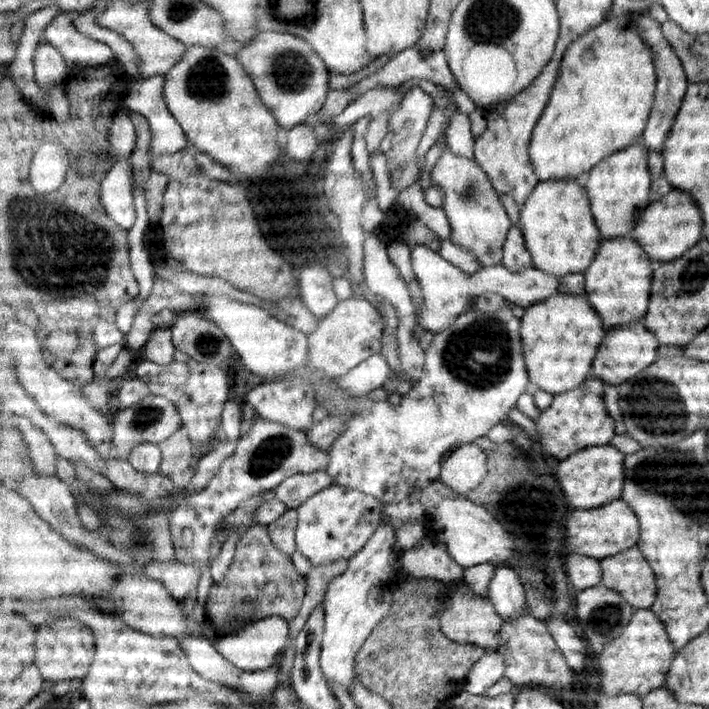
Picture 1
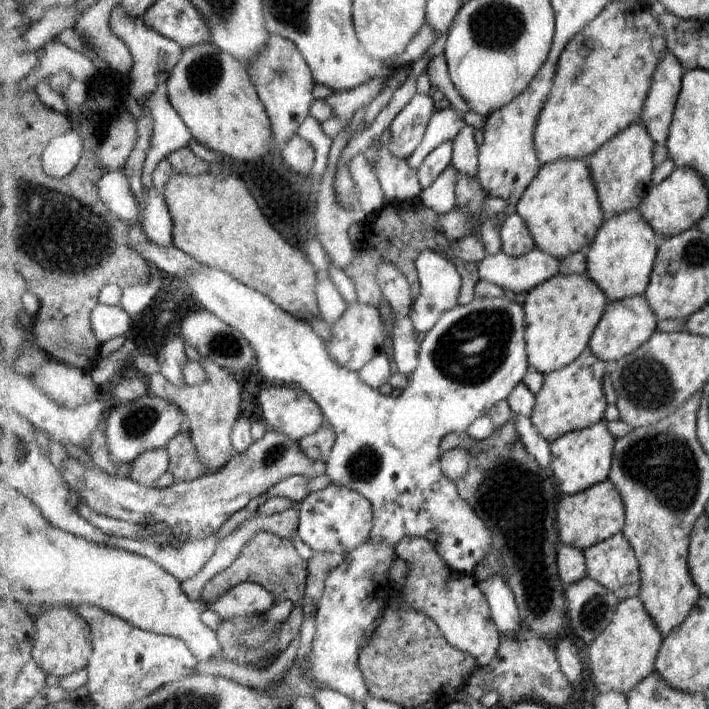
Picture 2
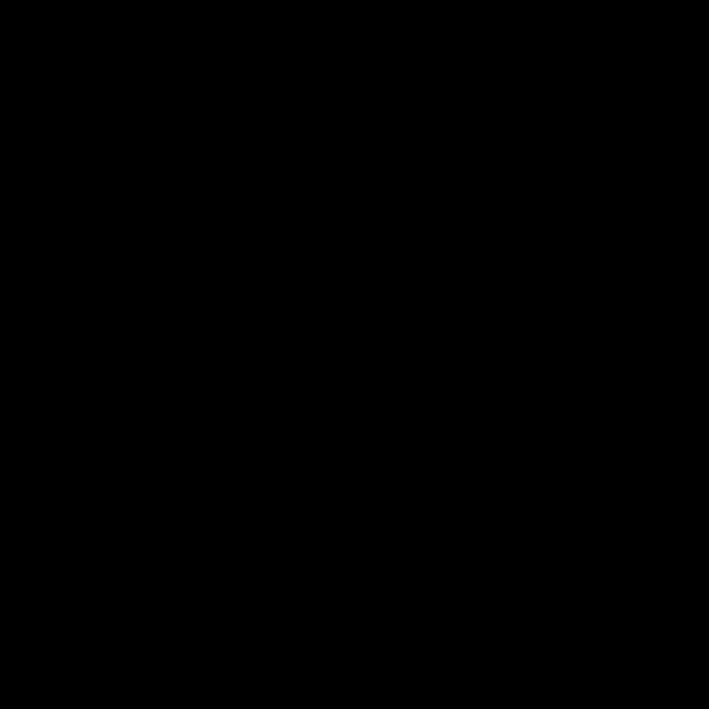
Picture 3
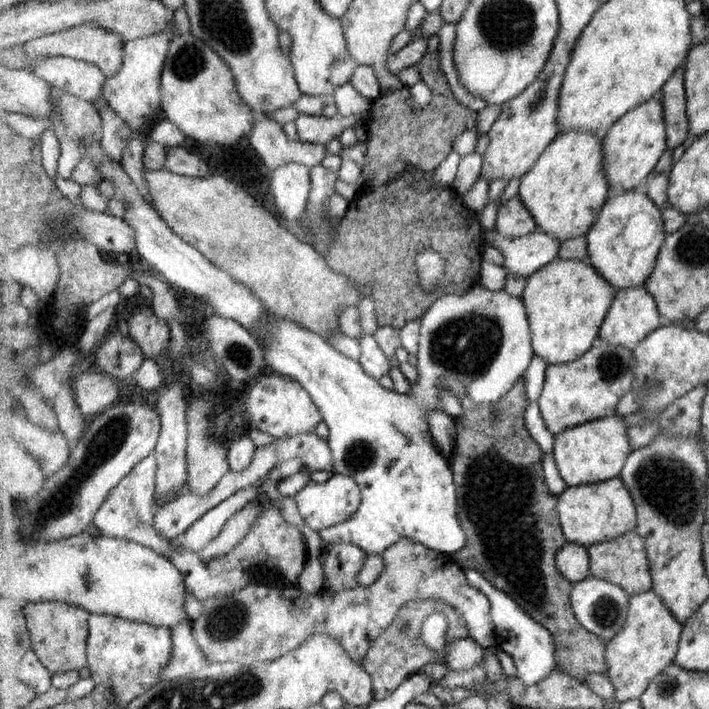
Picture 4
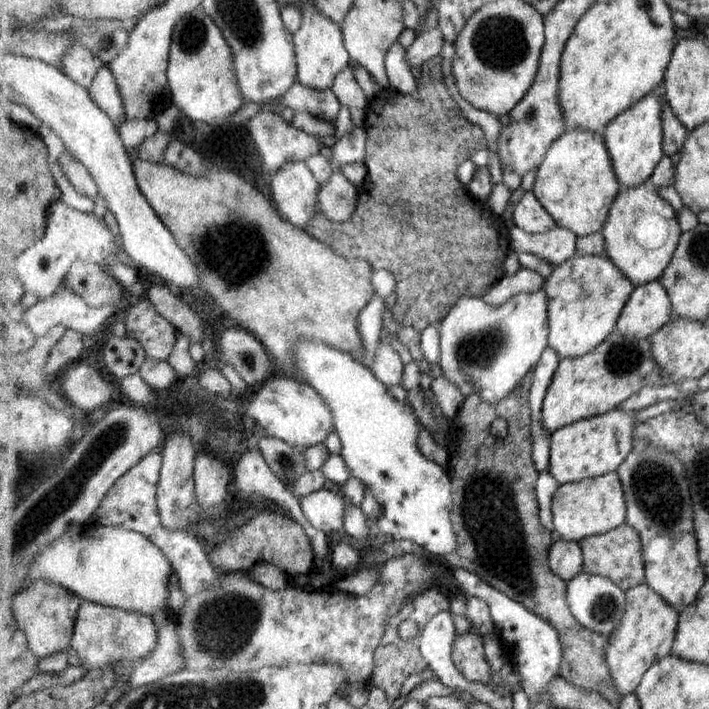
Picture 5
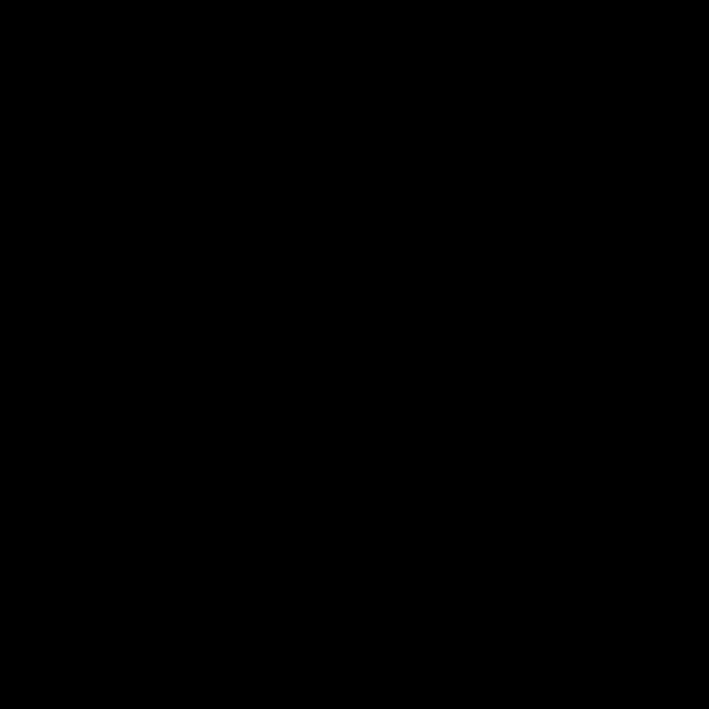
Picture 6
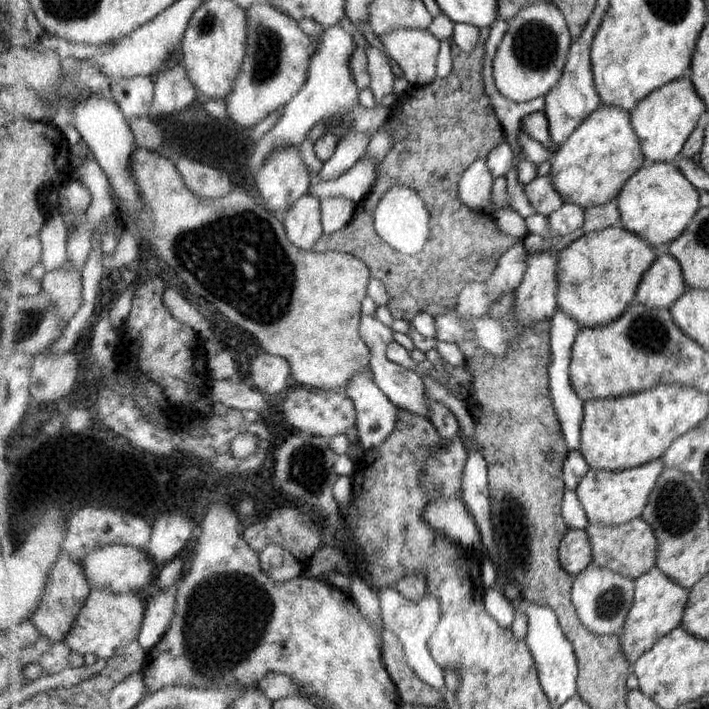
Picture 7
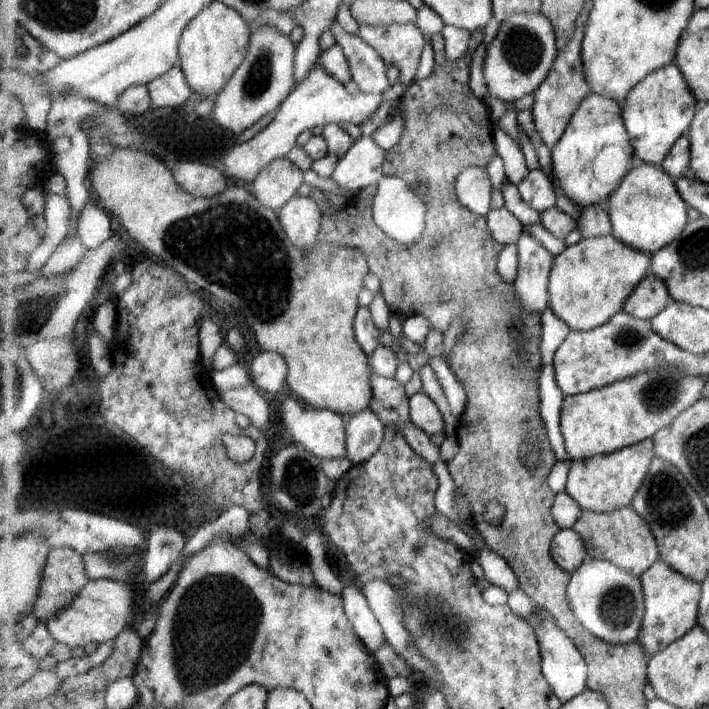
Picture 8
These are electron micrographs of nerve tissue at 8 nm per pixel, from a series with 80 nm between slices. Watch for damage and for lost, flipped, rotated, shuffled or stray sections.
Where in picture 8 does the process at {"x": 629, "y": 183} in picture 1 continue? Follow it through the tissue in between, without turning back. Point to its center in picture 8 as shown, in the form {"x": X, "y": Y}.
{"x": 657, "y": 112}

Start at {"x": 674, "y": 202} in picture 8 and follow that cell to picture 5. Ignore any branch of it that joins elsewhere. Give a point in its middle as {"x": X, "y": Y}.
{"x": 642, "y": 266}

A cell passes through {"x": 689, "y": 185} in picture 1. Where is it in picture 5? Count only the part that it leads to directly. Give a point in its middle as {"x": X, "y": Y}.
{"x": 693, "y": 87}

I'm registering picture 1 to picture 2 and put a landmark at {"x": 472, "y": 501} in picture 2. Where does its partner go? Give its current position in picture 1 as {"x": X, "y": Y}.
{"x": 481, "y": 502}

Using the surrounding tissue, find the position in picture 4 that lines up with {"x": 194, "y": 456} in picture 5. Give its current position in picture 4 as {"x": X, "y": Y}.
{"x": 186, "y": 459}

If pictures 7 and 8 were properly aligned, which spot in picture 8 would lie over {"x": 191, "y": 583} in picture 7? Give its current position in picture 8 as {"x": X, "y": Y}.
{"x": 186, "y": 585}

